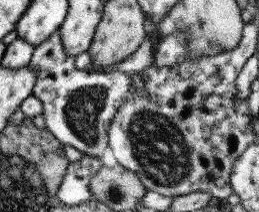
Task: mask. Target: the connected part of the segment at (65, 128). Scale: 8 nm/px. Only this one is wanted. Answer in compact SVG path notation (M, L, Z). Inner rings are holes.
M57 32L50 35L41 45L33 49L26 66L36 72L34 87L30 95L38 98L42 104L42 117L45 128L64 146L74 147L80 153L90 157L102 157L108 147L106 135L110 119L129 96L142 95L142 88L132 84L128 74L115 71L93 72L74 68L74 56L64 52Z

